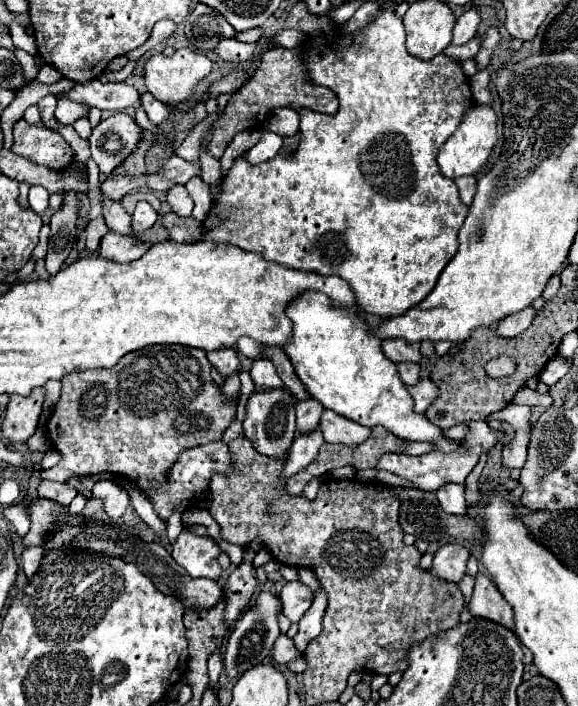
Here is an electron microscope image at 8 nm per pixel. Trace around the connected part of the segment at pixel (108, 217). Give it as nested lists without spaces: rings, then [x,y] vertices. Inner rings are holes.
[[[103,199],[103,217],[107,221],[109,231],[115,231],[119,235],[127,235],[127,237],[139,239],[137,233],[131,227],[131,215],[127,215],[127,211],[121,207],[119,201]]]

